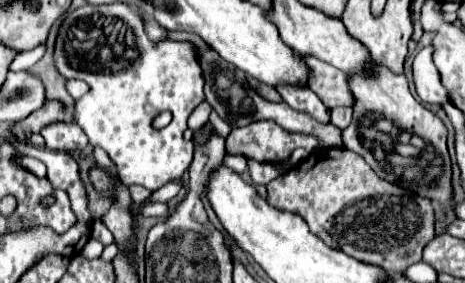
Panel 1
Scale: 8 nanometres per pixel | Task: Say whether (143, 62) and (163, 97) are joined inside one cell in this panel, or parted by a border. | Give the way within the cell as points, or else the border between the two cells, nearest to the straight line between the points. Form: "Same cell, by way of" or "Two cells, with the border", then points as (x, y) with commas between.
Same cell, by way of (156, 82)

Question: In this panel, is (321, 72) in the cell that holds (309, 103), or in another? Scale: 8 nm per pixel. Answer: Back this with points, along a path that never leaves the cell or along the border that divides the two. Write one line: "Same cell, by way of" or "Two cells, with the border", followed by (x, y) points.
Two cells, with the border (309, 86), (330, 111)

